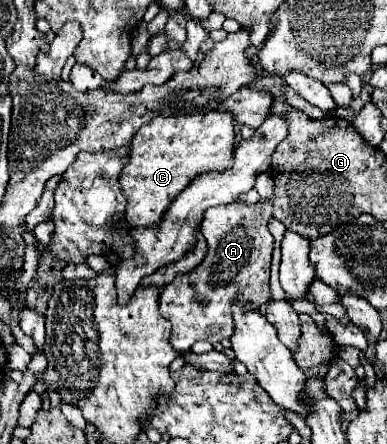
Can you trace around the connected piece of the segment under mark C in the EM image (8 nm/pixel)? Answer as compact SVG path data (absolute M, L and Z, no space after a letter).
M228 111L156 117L142 125L130 143L130 157L120 185L128 199L126 221L130 227L150 227L162 219L170 201L178 197L198 175L226 171L234 165L236 133Z

